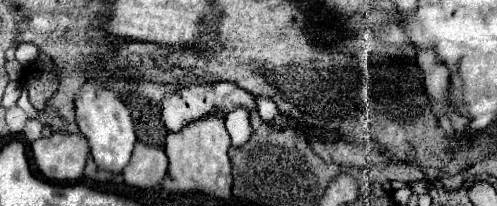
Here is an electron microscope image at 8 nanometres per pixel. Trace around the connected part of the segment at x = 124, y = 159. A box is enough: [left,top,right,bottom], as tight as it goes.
[76,80,136,174]

